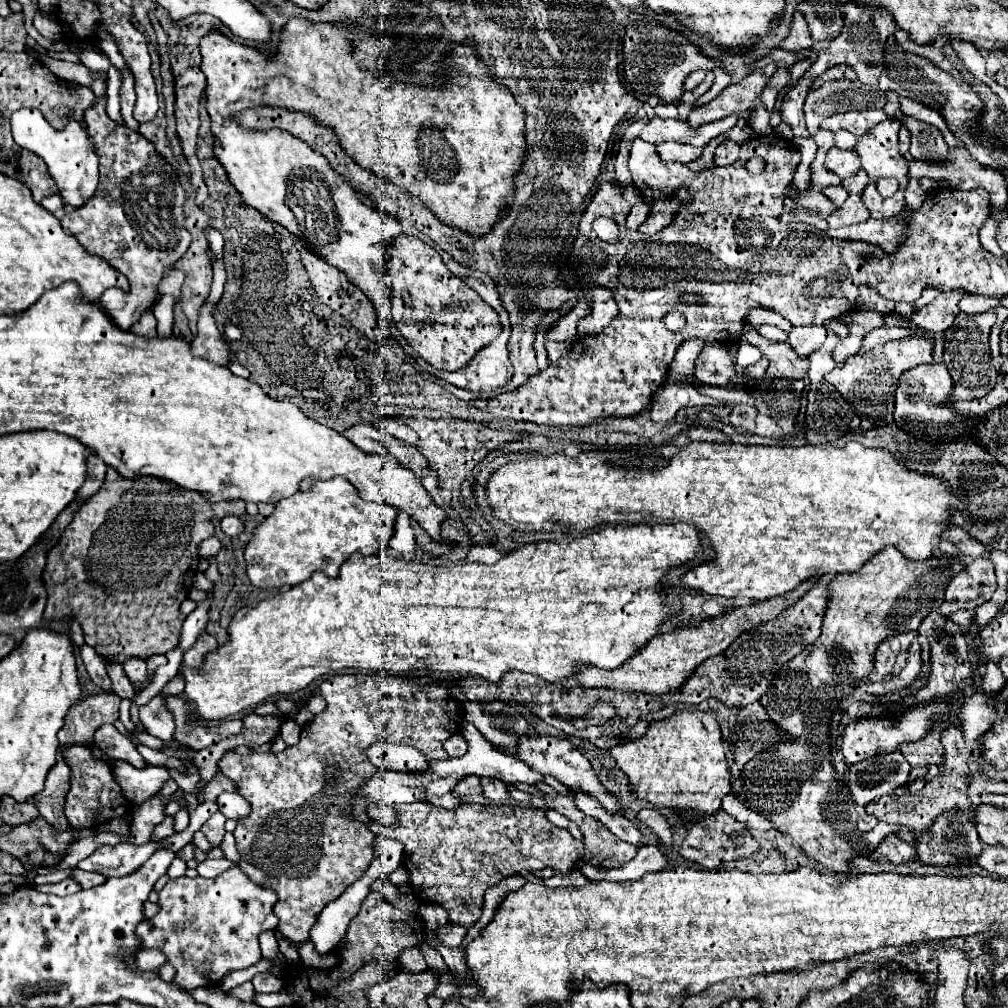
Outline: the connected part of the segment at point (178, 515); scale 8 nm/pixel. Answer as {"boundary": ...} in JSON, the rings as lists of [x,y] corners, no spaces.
{"boundary":[[[109,468],[107,478],[103,488],[91,496],[79,510],[79,514],[75,514],[75,520],[69,524],[71,532],[65,532],[61,542],[55,544],[47,556],[47,566],[43,572],[45,584],[47,584],[47,608],[45,608],[45,618],[51,620],[61,620],[67,616],[75,616],[77,622],[83,628],[83,636],[85,636],[85,644],[93,646],[99,654],[103,654],[105,660],[109,662],[123,662],[123,658],[149,658],[153,654],[165,654],[171,648],[177,646],[179,636],[181,636],[181,626],[185,616],[179,612],[179,606],[183,600],[187,600],[189,590],[193,586],[193,576],[197,572],[199,566],[199,544],[205,538],[211,538],[215,534],[213,528],[213,518],[225,518],[225,516],[243,516],[245,514],[245,500],[221,500],[221,502],[209,502],[205,500],[205,496],[201,492],[187,492],[181,486],[177,486],[175,482],[169,480],[161,480],[157,476],[133,476],[133,478],[123,478],[119,472],[115,472],[115,468]]]}

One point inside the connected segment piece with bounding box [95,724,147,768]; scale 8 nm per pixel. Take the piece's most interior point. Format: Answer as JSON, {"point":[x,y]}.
{"point":[109,739]}

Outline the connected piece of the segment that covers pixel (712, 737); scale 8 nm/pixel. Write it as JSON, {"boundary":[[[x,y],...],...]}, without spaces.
{"boundary":[[[679,710],[671,718],[651,722],[645,736],[621,742],[607,752],[629,776],[631,790],[659,808],[695,808],[713,814],[721,808],[723,796],[731,792],[731,774],[713,710],[701,714]]]}

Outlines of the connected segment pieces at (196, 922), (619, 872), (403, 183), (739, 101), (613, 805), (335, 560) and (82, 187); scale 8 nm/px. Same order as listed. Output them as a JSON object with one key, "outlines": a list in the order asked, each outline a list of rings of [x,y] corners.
{"outlines":[[[[237,866],[211,880],[201,876],[181,876],[169,880],[159,892],[157,916],[153,920],[139,922],[135,928],[141,942],[137,948],[161,950],[167,962],[175,968],[173,984],[183,990],[217,986],[225,974],[249,968],[261,960],[259,934],[275,930],[275,900],[275,892],[251,884],[251,880],[247,880]]],[[[643,844],[637,850],[637,856],[623,866],[623,868],[595,868],[591,864],[584,863],[580,870],[591,882],[611,880],[611,882],[623,882],[623,880],[639,880],[643,874],[649,872],[661,872],[667,868],[667,854],[663,846],[659,844]]],[[[291,18],[281,30],[277,54],[273,56],[265,56],[257,48],[237,44],[231,38],[225,38],[219,30],[207,32],[199,42],[203,56],[201,70],[207,76],[207,112],[211,116],[211,132],[217,138],[215,156],[227,170],[229,180],[239,190],[243,202],[259,210],[269,220],[283,224],[291,230],[291,234],[307,242],[311,252],[347,272],[349,280],[373,300],[377,312],[385,320],[391,320],[391,290],[383,282],[379,268],[385,262],[385,248],[397,234],[403,232],[399,222],[385,216],[377,208],[363,204],[357,198],[357,190],[345,184],[327,158],[305,144],[305,140],[281,128],[266,131],[243,128],[235,120],[235,114],[263,104],[307,112],[339,134],[343,148],[355,156],[357,164],[375,170],[375,174],[383,180],[393,182],[417,196],[439,220],[473,236],[487,234],[499,218],[499,212],[505,210],[507,198],[511,204],[513,176],[519,172],[523,164],[521,156],[525,154],[525,110],[515,102],[507,86],[497,84],[495,78],[489,76],[487,64],[477,56],[477,50],[467,44],[455,44],[451,54],[445,56],[445,68],[455,68],[467,74],[469,84],[463,84],[463,88],[461,84],[419,86],[401,82],[397,76],[383,70],[383,58],[387,52],[391,54],[397,50],[397,40],[397,34],[381,36],[379,32],[373,32],[355,34],[353,44],[345,24],[317,24],[307,18]]],[[[775,64],[765,66],[761,70],[755,70],[755,72],[747,74],[739,84],[729,84],[709,104],[703,104],[703,106],[695,108],[687,116],[687,122],[689,124],[705,124],[705,122],[721,120],[721,118],[731,116],[731,114],[737,114],[737,116],[743,114],[745,110],[749,110],[755,104],[755,100],[759,98],[761,90],[769,82],[769,78],[775,72],[775,68],[777,68]]],[[[531,736],[531,740],[527,740],[527,744],[523,744],[523,748],[519,748],[519,754],[523,762],[527,762],[531,768],[539,770],[541,774],[549,774],[553,778],[557,778],[559,782],[563,782],[565,786],[587,794],[591,798],[595,798],[607,812],[611,814],[619,814],[623,816],[623,808],[619,804],[619,796],[609,792],[597,778],[597,774],[591,768],[591,762],[567,740],[567,738],[557,738],[557,736]]],[[[331,478],[317,484],[301,484],[301,488],[289,496],[277,502],[275,512],[265,518],[265,522],[255,530],[253,540],[245,548],[245,562],[247,562],[247,574],[253,582],[253,586],[265,586],[265,588],[279,588],[279,586],[297,586],[311,578],[315,570],[329,572],[329,576],[337,576],[341,564],[353,554],[361,552],[365,556],[375,554],[383,550],[391,536],[393,526],[397,520],[397,510],[387,504],[375,504],[375,502],[363,502],[359,492],[347,484],[347,478]]],[[[21,108],[11,114],[11,130],[13,138],[21,148],[35,152],[49,166],[49,174],[59,186],[59,194],[65,204],[83,206],[95,192],[99,182],[99,156],[95,152],[95,144],[87,132],[87,126],[79,120],[71,120],[61,131],[54,131],[36,108]]]]}

